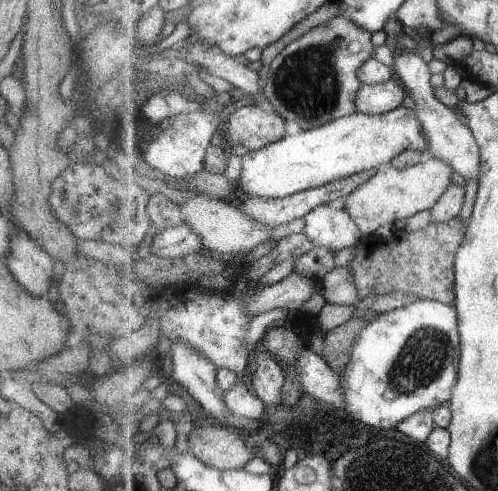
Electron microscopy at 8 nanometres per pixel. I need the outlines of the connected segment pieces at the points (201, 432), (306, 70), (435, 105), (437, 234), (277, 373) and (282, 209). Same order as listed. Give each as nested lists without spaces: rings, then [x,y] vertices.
[[[226,426],[197,427],[190,434],[191,452],[202,462],[222,470],[240,470],[256,458],[256,449],[250,448],[238,429]]]
[[[341,14],[334,17],[327,24],[317,26],[313,30],[310,30],[310,32],[301,36],[299,39],[293,41],[273,60],[273,63],[269,68],[269,78],[265,84],[264,94],[266,94],[268,102],[273,105],[276,113],[280,113],[287,121],[296,122],[296,124],[299,124],[303,130],[316,130],[316,128],[322,128],[322,126],[326,126],[326,124],[330,124],[330,122],[334,122],[334,120],[338,120],[339,118],[358,114],[361,111],[357,102],[358,93],[362,90],[362,88],[364,88],[364,84],[361,79],[362,66],[374,58],[376,48],[377,46],[374,46],[374,42],[372,42],[372,31],[366,30],[364,26],[360,26],[358,22],[354,22],[352,18]]]
[[[418,50],[410,52],[400,52],[398,56],[394,55],[397,77],[404,82],[407,90],[410,90],[411,98],[416,101],[415,110],[418,118],[422,120],[422,126],[425,127],[426,135],[430,140],[429,151],[431,156],[438,156],[442,160],[448,160],[454,168],[463,175],[466,181],[474,180],[479,182],[482,178],[482,150],[472,127],[464,124],[462,114],[446,106],[438,96],[436,96],[436,87],[432,84],[432,70],[430,70],[430,59],[428,53]]]
[[[458,216],[452,222],[432,222],[418,231],[407,231],[400,225],[388,238],[377,235],[370,237],[370,244],[363,240],[349,264],[360,290],[360,298],[364,300],[371,294],[403,292],[420,299],[454,305],[457,296],[457,256],[468,229],[469,221],[463,222]]]
[[[264,348],[258,350],[255,360],[257,370],[253,375],[253,385],[257,396],[268,407],[283,404],[286,371],[282,368],[282,363]]]
[[[366,170],[365,173],[356,174],[356,176],[345,178],[344,180],[337,180],[336,182],[330,182],[329,185],[324,185],[315,189],[305,190],[304,192],[288,196],[286,198],[260,198],[260,197],[245,197],[240,199],[237,203],[239,209],[244,214],[250,214],[250,218],[256,218],[260,222],[265,222],[268,226],[276,228],[276,226],[284,226],[289,224],[296,218],[305,218],[307,214],[310,214],[313,210],[316,210],[319,206],[328,204],[334,200],[348,198],[352,196],[355,190],[360,190],[362,184],[370,182],[374,176],[378,174],[378,170]]]

